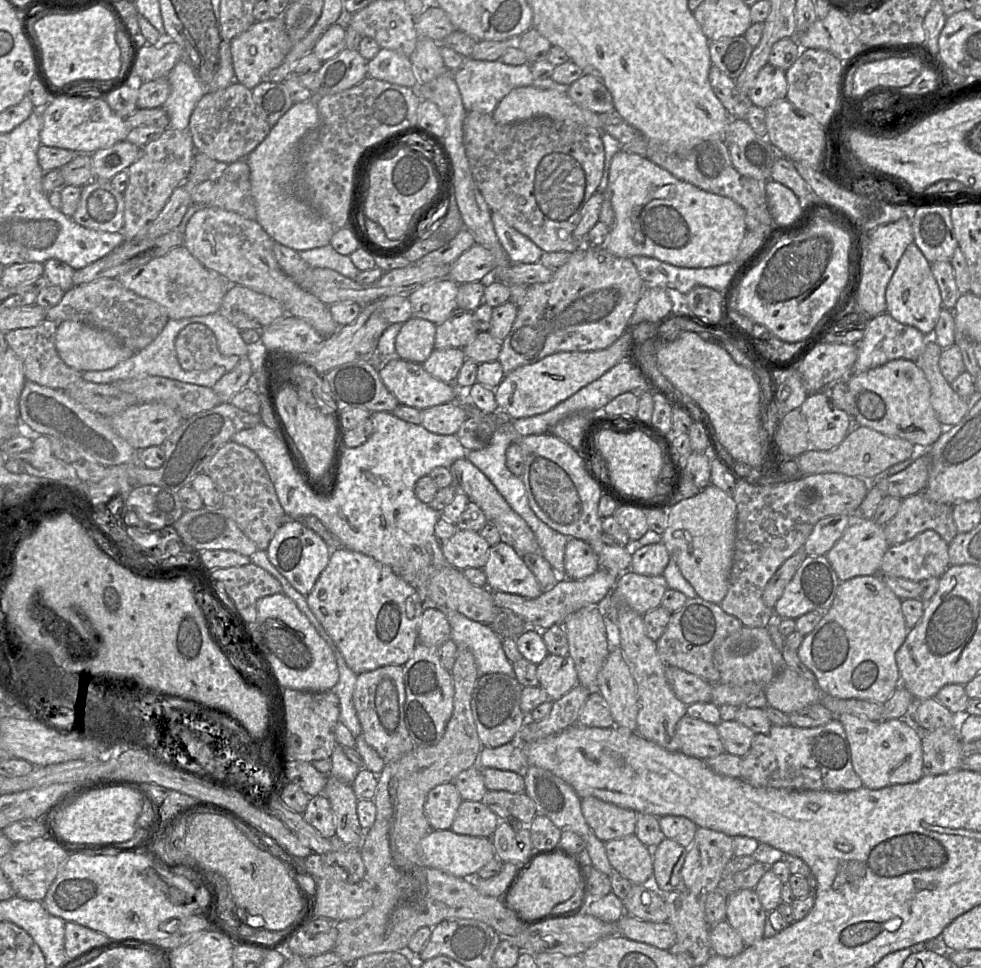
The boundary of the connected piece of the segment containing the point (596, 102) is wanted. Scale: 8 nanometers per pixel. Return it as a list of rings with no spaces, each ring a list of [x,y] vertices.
[[[583,74],[569,85],[567,95],[582,108],[601,114],[614,110],[612,96],[595,76]]]

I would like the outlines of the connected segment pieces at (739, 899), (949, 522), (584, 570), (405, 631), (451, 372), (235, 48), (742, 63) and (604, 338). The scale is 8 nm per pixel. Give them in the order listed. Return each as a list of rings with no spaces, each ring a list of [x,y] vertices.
[[[744,889],[727,896],[727,921],[742,937],[745,945],[751,946],[763,939],[767,911],[763,908],[755,890]]]
[[[923,492],[903,498],[897,513],[883,526],[883,529],[889,546],[901,544],[925,530],[937,532],[947,543],[958,533],[953,520],[953,505],[932,501]]]
[[[570,538],[564,553],[564,577],[582,580],[599,569],[599,561],[589,543]]]
[[[344,547],[332,548],[328,565],[306,600],[356,674],[385,665],[403,666],[418,643],[425,601],[389,566],[363,553]]]
[[[461,348],[434,349],[422,365],[435,378],[454,384],[465,359]]]
[[[282,15],[255,21],[247,30],[230,40],[235,80],[252,90],[268,73],[281,65],[292,47]]]
[[[744,36],[711,41],[709,46],[712,64],[734,80],[741,75],[753,50]]]
[[[585,243],[571,253],[564,265],[554,270],[549,282],[527,287],[526,302],[518,307],[517,317],[502,342],[498,356],[505,375],[520,366],[535,363],[558,352],[592,352],[608,348],[629,328],[643,291],[644,282],[631,259],[617,257],[601,246]]]

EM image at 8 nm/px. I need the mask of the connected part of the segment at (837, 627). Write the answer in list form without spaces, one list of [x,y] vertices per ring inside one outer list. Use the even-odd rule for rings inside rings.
[[[880,574],[839,582],[830,608],[797,650],[798,657],[812,671],[823,693],[878,704],[888,700],[900,685],[895,654],[910,630],[903,617],[901,602]]]

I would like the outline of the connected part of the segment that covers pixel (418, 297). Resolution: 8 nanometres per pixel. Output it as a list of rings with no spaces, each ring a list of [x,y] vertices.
[[[450,277],[428,282],[408,293],[412,317],[443,323],[458,308],[459,284]]]

